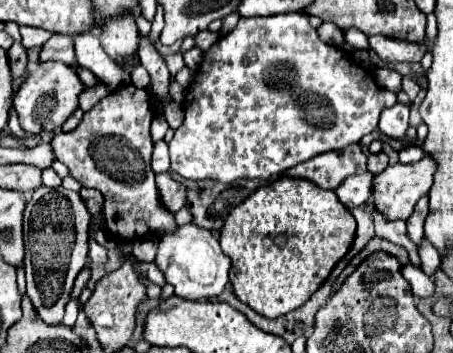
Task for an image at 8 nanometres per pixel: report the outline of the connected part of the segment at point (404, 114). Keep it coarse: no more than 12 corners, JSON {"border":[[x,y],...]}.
{"border":[[397,103],[381,113],[379,131],[405,147],[421,145],[407,139],[409,107]]}

